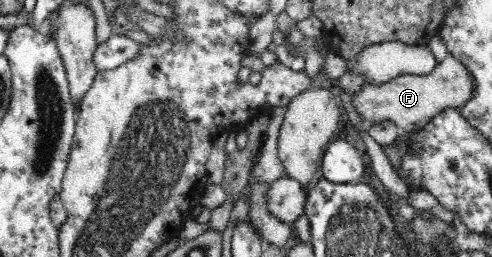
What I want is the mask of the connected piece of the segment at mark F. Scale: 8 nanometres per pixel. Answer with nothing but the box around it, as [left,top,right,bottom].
[350,54,474,134]

